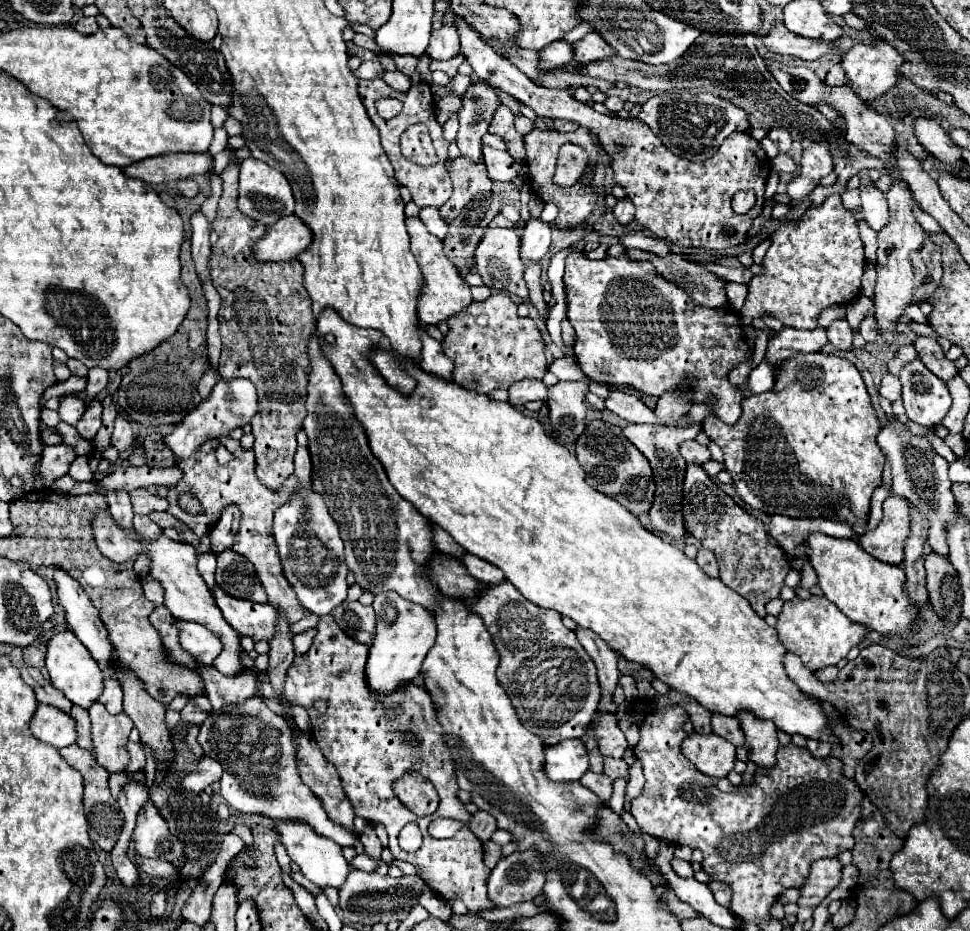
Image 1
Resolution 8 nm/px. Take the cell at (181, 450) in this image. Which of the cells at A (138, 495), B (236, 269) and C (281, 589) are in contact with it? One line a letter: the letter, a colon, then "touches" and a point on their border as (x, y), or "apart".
A: apart
B: touches (255, 387)
C: touches (199, 446)

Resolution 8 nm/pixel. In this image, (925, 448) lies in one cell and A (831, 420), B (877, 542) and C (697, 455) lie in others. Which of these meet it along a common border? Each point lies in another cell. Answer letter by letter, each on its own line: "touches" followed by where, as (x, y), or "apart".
A: touches (878, 445)
B: touches (903, 497)
C: apart

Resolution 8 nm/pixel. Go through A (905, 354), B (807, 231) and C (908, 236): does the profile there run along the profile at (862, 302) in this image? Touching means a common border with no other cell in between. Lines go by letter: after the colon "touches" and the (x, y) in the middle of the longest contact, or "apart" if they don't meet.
A: apart
B: touches (852, 300)
C: touches (874, 306)

